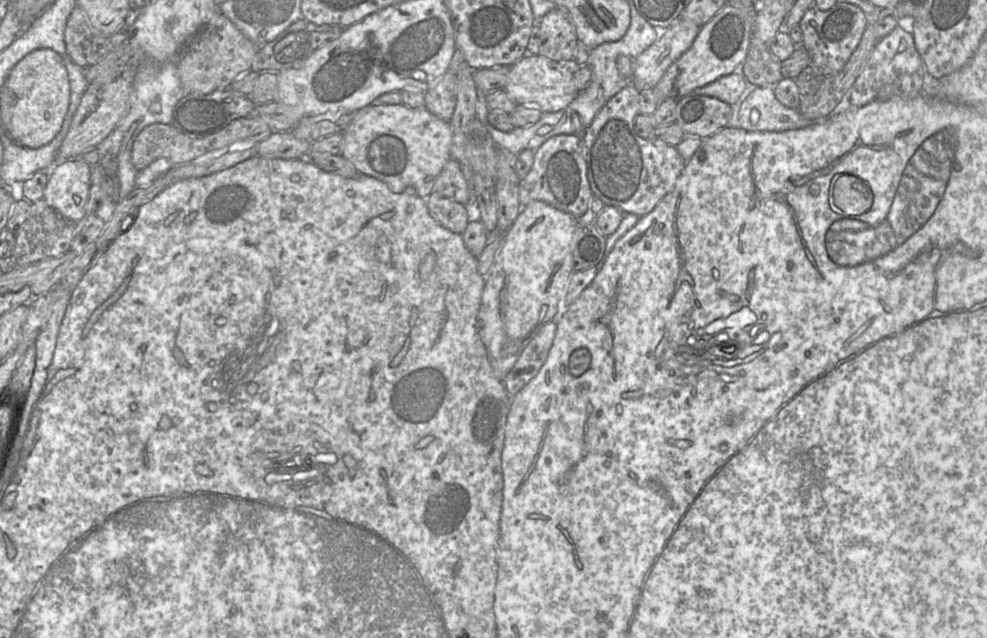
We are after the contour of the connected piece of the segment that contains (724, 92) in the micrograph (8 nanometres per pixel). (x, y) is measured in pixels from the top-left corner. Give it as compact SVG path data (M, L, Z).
M738 67L733 73L695 89L689 96L710 96L731 105L739 99L747 86L748 82Z

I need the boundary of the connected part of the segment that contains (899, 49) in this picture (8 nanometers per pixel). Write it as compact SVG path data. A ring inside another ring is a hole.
M896 26L876 43L848 92L847 102L850 107L862 107L872 101L911 98L921 93L925 73L925 65L914 45L913 34Z

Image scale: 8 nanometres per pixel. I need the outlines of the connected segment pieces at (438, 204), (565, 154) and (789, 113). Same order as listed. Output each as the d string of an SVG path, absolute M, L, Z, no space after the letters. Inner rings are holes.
M432 191L426 198L430 215L452 232L462 234L469 223L467 206Z
M560 134L548 139L535 150L533 165L519 182L522 207L532 201L543 201L575 218L580 218L588 210L592 194L584 158L584 142L580 135Z
M754 87L738 112L738 128L746 131L783 132L804 128L812 123L798 109L780 103L773 87Z

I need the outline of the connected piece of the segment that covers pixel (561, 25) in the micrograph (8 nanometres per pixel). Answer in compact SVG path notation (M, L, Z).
M556 7L537 23L540 32L538 54L556 62L573 60L580 42L567 15Z

